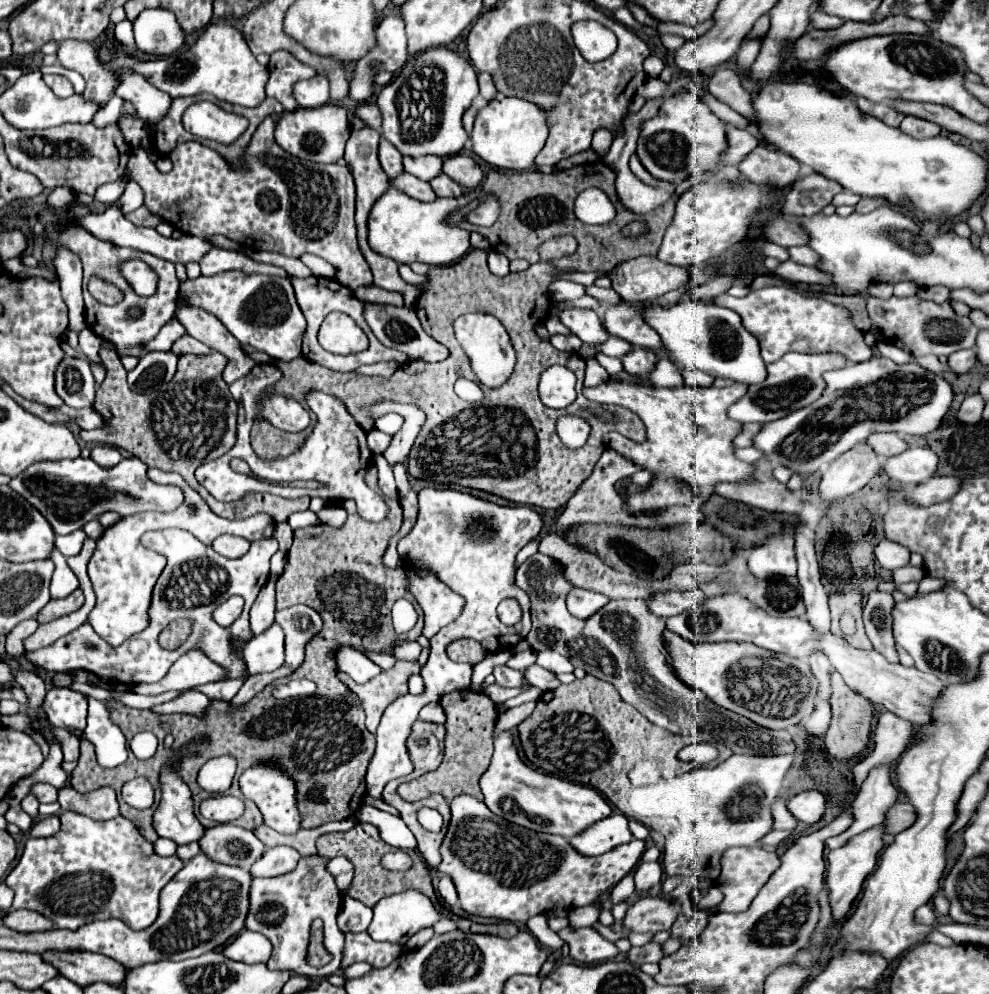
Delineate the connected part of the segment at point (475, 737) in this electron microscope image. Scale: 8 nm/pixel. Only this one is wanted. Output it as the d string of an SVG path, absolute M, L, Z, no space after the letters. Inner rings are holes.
M460 690L444 696L440 700L444 712L446 712L446 750L442 764L421 777L410 782L402 783L397 792L408 802L417 802L438 792L444 798L452 800L458 794L470 794L482 800L482 792L478 786L480 776L486 772L490 758L492 758L492 728L496 722L496 704L482 692L472 690Z

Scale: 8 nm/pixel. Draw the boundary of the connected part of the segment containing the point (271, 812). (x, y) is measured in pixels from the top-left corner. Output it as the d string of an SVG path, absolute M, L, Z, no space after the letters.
M272 762L258 764L246 770L240 776L240 790L244 798L250 798L258 806L266 826L274 828L280 834L294 834L300 828L300 814L296 812L296 788L292 784L292 778L284 776L284 772L276 768Z

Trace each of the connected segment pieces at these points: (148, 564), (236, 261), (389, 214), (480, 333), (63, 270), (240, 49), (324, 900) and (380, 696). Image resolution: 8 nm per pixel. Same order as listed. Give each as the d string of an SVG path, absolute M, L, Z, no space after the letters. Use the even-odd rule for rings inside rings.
M148 468L148 478L156 484L178 484L184 490L186 500L174 512L146 512L146 514L124 516L114 526L106 528L104 534L98 538L96 550L88 562L88 576L96 592L96 606L92 608L88 622L98 632L98 636L102 636L112 646L120 646L124 640L128 640L132 634L140 632L148 624L146 610L150 604L152 588L166 566L166 558L162 554L156 554L154 550L148 550L142 546L140 538L144 532L162 530L162 528L182 528L194 534L200 542L212 544L212 540L218 538L220 534L234 534L254 542L254 540L270 538L274 530L274 520L268 514L256 514L244 520L226 520L216 516L204 504L200 494L192 490L192 486L188 486L188 482L180 474Z
M214 248L212 252L208 252L198 264L200 264L204 276L214 276L214 274L224 272L224 270L242 270L246 274L260 272L260 274L288 276L282 268L250 260L244 252L228 252L228 250L220 250L220 248Z
M388 188L372 206L368 216L368 244L374 252L396 260L398 264L424 262L430 266L448 266L460 260L470 244L470 232L462 228L448 228L444 216L450 210L466 206L472 200L480 200L482 188L474 188L460 198L436 198L434 202L420 202L408 194Z
M466 314L454 322L454 330L466 356L470 356L472 370L478 376L478 380L488 388L498 388L500 384L504 384L504 380L508 380L508 376L512 374L512 368L516 362L516 356L504 326L490 314Z
M62 244L60 248L56 248L54 254L56 256L52 258L52 264L62 286L62 296L70 310L70 330L80 332L86 328L82 302L82 262L74 252L64 248Z
M210 24L194 46L176 56L170 56L168 60L140 62L138 58L128 56L118 46L116 62L140 72L148 78L150 84L154 84L158 90L166 90L170 96L196 96L200 92L208 92L222 102L240 104L248 108L256 108L266 100L268 68L258 64L254 54L248 50L242 32L230 24Z
M302 856L298 866L282 876L274 878L252 878L250 886L250 910L246 916L246 928L254 932L262 932L274 946L272 958L268 960L270 970L288 970L300 976L310 978L326 978L340 968L344 934L336 926L336 916L342 906L342 896L336 888L334 876L326 870L326 862L322 856ZM314 918L322 918L324 922L324 948L332 954L332 962L324 968L312 968L306 964L306 948L310 924Z
M396 662L394 668L380 672L376 678L372 678L366 684L356 684L348 674L338 672L338 678L342 684L352 688L352 692L360 698L362 708L366 712L366 728L370 732L376 732L378 722L382 718L382 712L386 706L396 698L408 693L408 679L410 674L420 672L420 664L408 664L408 662Z

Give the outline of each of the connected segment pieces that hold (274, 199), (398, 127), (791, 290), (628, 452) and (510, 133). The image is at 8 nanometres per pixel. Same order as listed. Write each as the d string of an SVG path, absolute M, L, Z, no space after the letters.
M270 116L258 126L256 136L252 136L250 150L246 152L248 170L234 172L224 164L224 160L214 150L202 150L198 142L180 144L172 154L172 172L162 174L141 148L132 151L127 164L127 174L136 180L144 194L144 206L158 216L164 216L166 222L182 230L184 234L192 234L198 238L206 238L212 234L222 234L230 240L242 242L252 250L272 250L284 256L298 258L304 252L316 254L330 262L338 270L338 282L350 290L372 284L372 270L358 246L356 238L356 220L354 220L354 202L356 188L352 174L346 166L338 164L316 164L306 160L296 160L288 152L284 152L274 140L274 120Z
M438 46L414 54L400 74L378 94L378 108L382 112L382 134L402 154L420 156L452 156L462 150L468 140L462 128L462 114L478 96L478 72L458 52Z
M772 286L752 290L744 298L722 294L714 304L730 308L740 314L744 328L760 342L760 356L766 364L780 360L786 352L800 354L842 354L848 362L864 362L872 356L870 346L864 342L864 334L854 328L848 318L848 310L834 306L821 297L809 297L793 286Z
M606 380L598 386L584 386L582 394L588 400L601 405L626 406L646 424L648 440L644 444L636 444L626 436L622 436L622 444L618 448L612 444L612 450L656 474L648 490L626 500L624 506L628 512L658 510L670 504L688 506L694 500L708 500L716 482L738 482L752 474L752 464L736 460L732 452L732 438L740 432L740 424L726 416L728 404L734 404L738 396L744 396L744 388L746 384L732 384L728 388L656 388L620 380Z
M498 94L478 110L472 130L472 150L488 164L504 170L528 170L548 138L548 112L538 104Z

